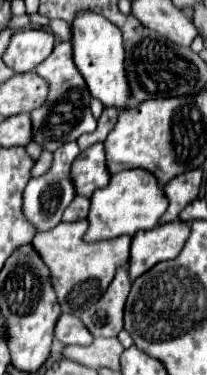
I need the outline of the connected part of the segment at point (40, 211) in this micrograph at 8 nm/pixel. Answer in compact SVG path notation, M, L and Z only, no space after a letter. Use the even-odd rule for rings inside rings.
M68 142L62 148L58 148L54 152L54 162L50 166L50 170L38 178L32 178L24 190L24 214L28 216L28 220L38 228L38 232L50 230L56 224L60 224L62 220L62 212L66 210L66 206L74 200L76 196L76 188L70 176L70 168L72 162L76 160L76 156L80 154L78 144L76 142Z

